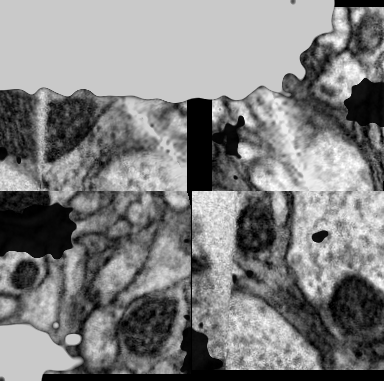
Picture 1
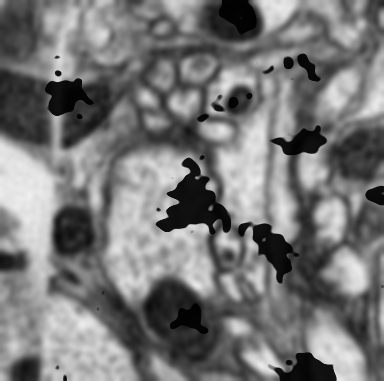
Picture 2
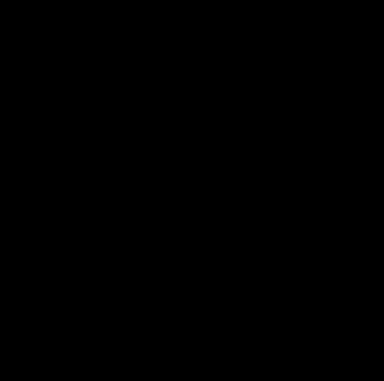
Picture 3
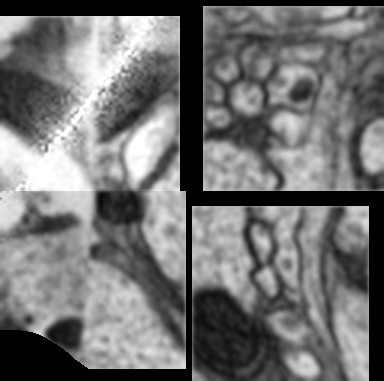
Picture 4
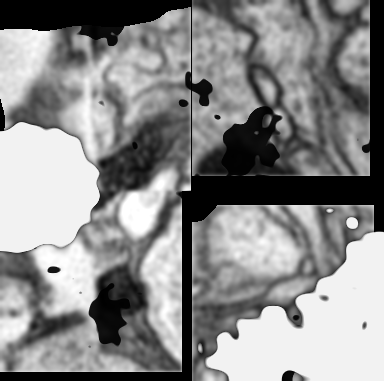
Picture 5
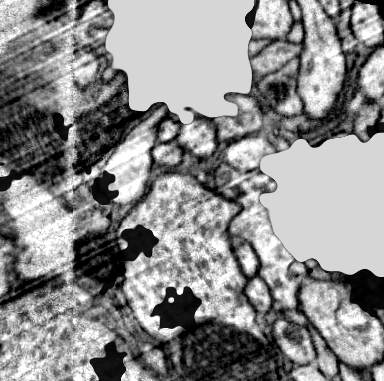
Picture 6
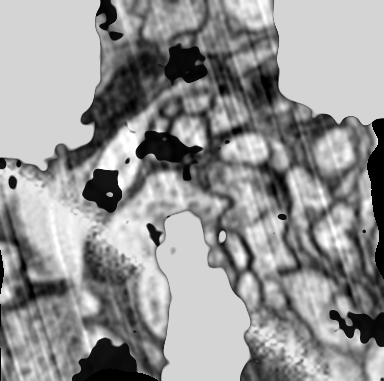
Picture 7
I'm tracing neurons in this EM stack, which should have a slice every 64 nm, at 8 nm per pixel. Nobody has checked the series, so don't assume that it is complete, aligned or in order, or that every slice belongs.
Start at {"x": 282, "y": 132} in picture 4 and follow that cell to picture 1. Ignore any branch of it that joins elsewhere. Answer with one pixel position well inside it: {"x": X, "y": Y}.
{"x": 179, "y": 125}

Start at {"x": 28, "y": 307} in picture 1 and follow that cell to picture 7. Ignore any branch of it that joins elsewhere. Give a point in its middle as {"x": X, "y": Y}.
{"x": 257, "y": 212}

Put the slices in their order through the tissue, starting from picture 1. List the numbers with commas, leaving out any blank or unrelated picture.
1, 2, 4, 5, 6, 7

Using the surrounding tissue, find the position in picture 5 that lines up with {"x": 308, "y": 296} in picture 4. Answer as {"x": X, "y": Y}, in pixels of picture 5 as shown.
{"x": 321, "y": 134}

